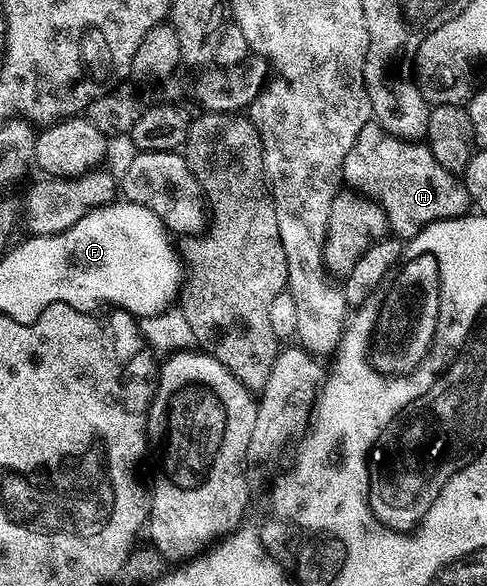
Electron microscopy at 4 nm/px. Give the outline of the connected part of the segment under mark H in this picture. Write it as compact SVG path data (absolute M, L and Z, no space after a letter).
M373 119L360 127L360 135L356 135L356 143L352 143L352 151L342 164L342 180L349 188L379 202L390 229L402 239L416 236L424 226L437 221L465 217L471 208L465 180L440 167L429 145L393 137Z

